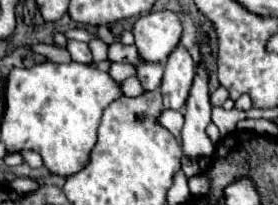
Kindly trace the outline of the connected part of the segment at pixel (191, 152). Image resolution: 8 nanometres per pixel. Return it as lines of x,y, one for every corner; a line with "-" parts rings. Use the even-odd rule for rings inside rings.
205,65
197,67
195,83
193,83
191,95
187,99
187,105
183,109
183,115
185,115
185,125
181,131
183,155
189,161
199,161
203,157
211,157
215,151
213,141
219,139
219,129
211,123
211,103
209,103
209,91
207,91
-
205,129
209,131
209,135
205,133

